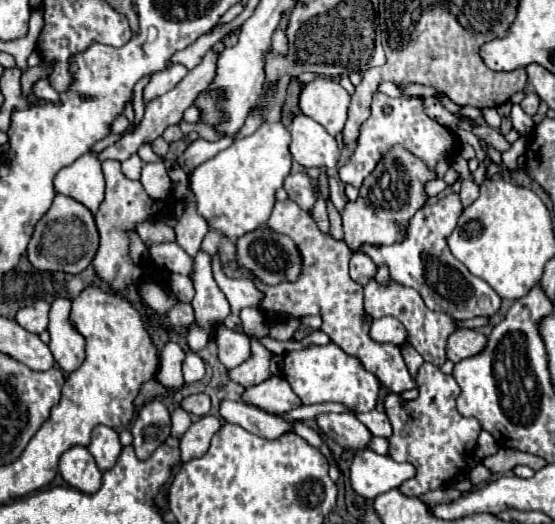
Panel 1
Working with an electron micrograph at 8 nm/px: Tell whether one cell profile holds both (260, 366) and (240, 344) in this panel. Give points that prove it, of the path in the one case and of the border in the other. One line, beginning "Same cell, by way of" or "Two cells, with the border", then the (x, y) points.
Two cells, with the border (227, 368), (238, 367), (238, 365), (242, 365), (242, 363), (250, 359), (252, 356), (251, 337)

